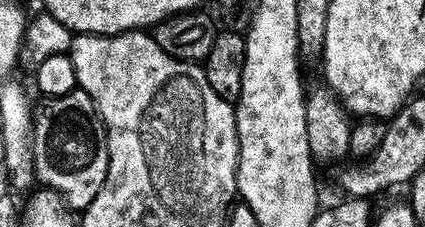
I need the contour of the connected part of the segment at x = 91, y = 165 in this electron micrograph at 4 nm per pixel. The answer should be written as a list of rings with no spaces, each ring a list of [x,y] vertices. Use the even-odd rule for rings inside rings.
[[[80,87],[62,97],[51,97],[33,118],[33,148],[31,150],[31,173],[38,177],[47,189],[59,191],[69,208],[84,211],[99,195],[103,179],[107,179],[109,140],[99,111]]]

